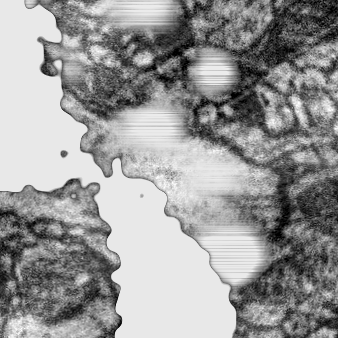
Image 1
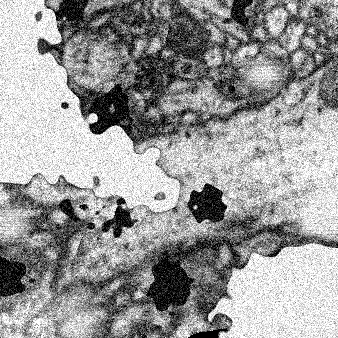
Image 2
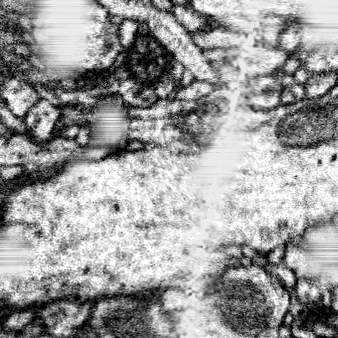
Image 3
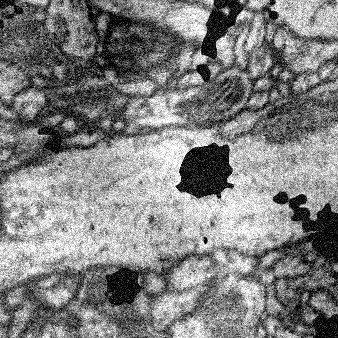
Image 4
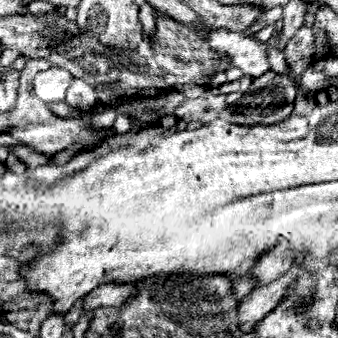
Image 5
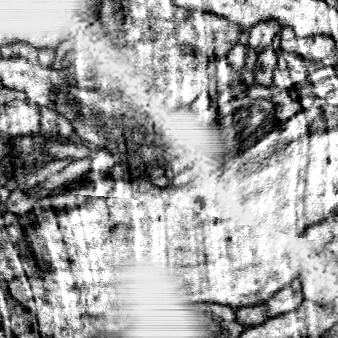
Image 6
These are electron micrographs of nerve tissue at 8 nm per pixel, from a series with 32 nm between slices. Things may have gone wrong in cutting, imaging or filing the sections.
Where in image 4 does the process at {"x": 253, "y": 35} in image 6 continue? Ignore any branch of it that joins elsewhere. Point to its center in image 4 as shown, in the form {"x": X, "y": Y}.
{"x": 257, "y": 35}

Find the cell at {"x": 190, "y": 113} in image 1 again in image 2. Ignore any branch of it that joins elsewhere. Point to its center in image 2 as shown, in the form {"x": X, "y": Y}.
{"x": 224, "y": 91}

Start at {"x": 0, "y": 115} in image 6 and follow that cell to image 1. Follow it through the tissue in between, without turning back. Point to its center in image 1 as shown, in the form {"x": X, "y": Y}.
{"x": 279, "y": 75}

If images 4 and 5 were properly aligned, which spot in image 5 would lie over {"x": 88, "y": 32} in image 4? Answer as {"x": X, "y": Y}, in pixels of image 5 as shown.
{"x": 131, "y": 17}

